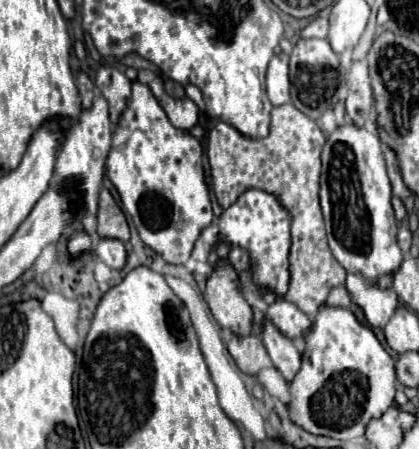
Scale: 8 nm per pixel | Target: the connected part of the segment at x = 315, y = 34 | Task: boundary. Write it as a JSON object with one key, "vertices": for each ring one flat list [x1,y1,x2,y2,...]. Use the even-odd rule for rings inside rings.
{"vertices":[[319,16,319,18,315,18,309,26,305,26,305,28,301,30,301,38,327,38,327,30,329,30,327,18]]}

